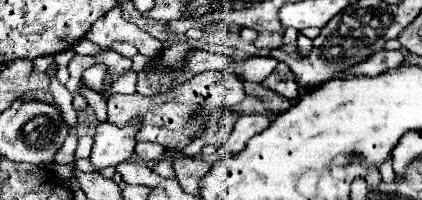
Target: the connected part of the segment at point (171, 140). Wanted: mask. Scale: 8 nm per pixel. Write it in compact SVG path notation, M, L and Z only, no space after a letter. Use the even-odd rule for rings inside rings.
M202 72L196 74L192 80L176 86L170 92L154 94L154 96L142 96L142 94L112 94L108 98L108 122L116 124L118 128L124 128L126 122L132 118L140 118L140 130L136 132L136 142L158 142L164 148L178 148L182 150L190 136L194 136L194 112L202 106L208 110L216 110L220 106L228 108L246 98L246 92L242 80L235 74L226 76L226 72ZM228 81L228 82L226 82Z

